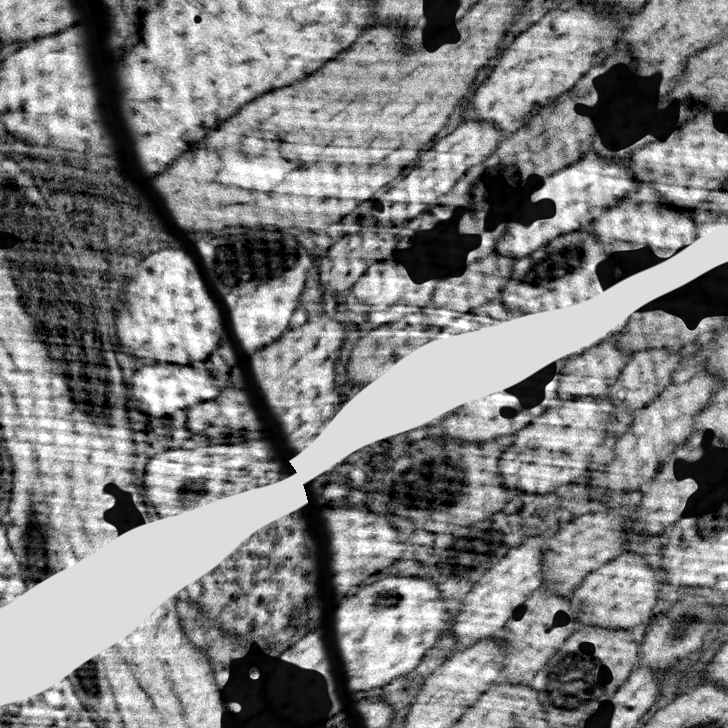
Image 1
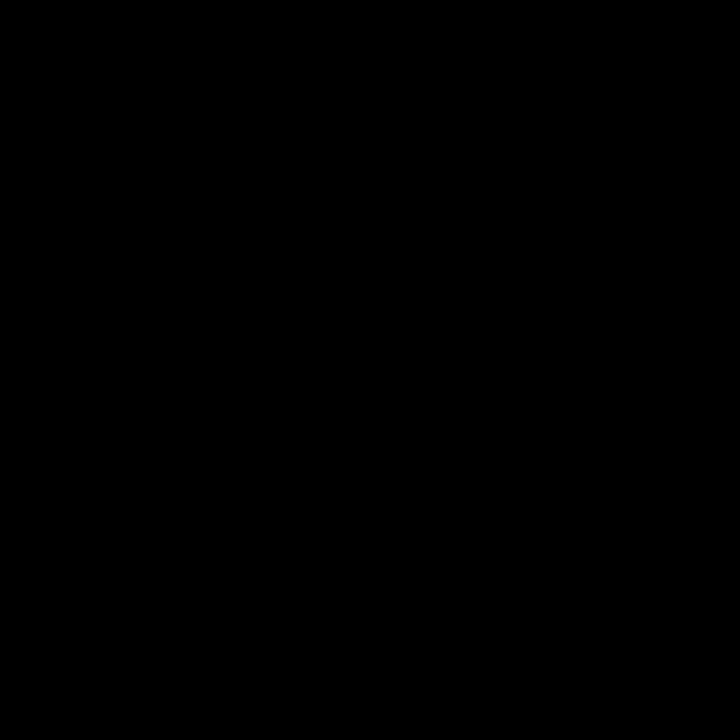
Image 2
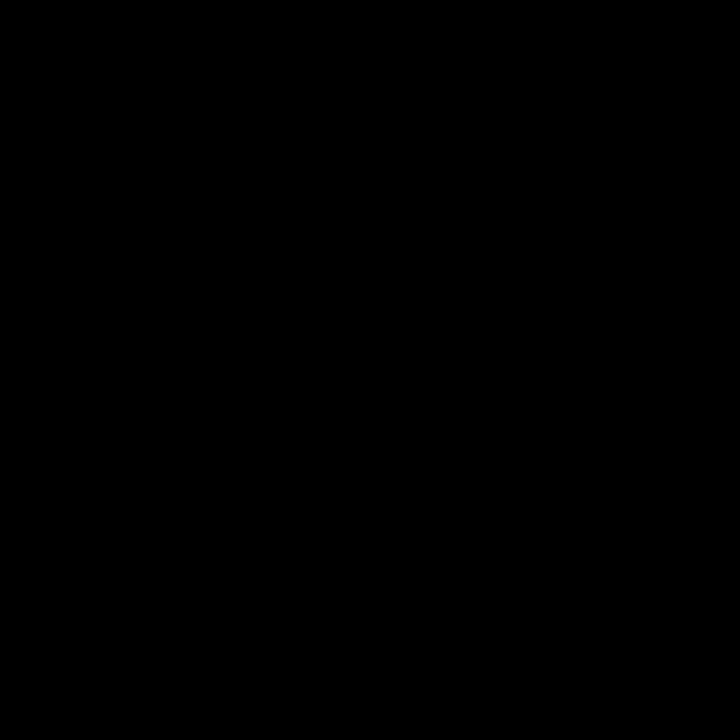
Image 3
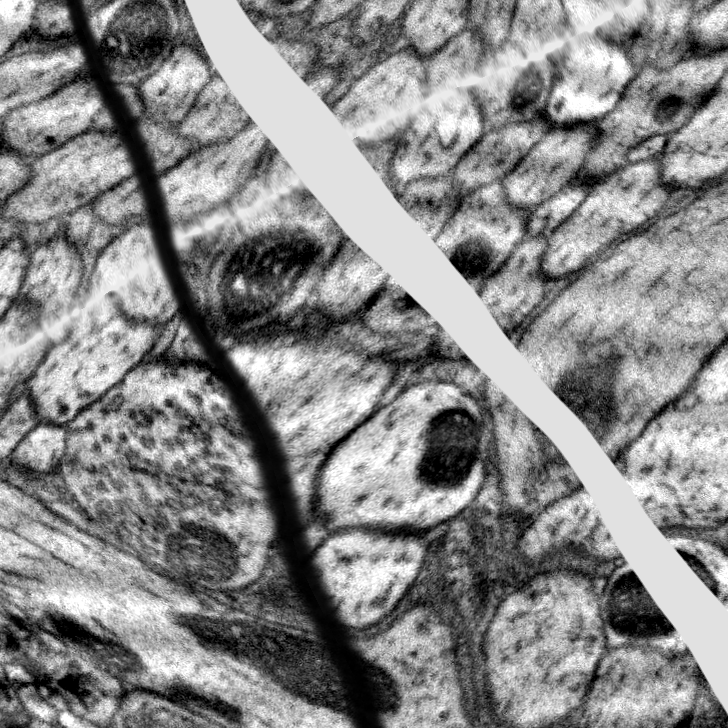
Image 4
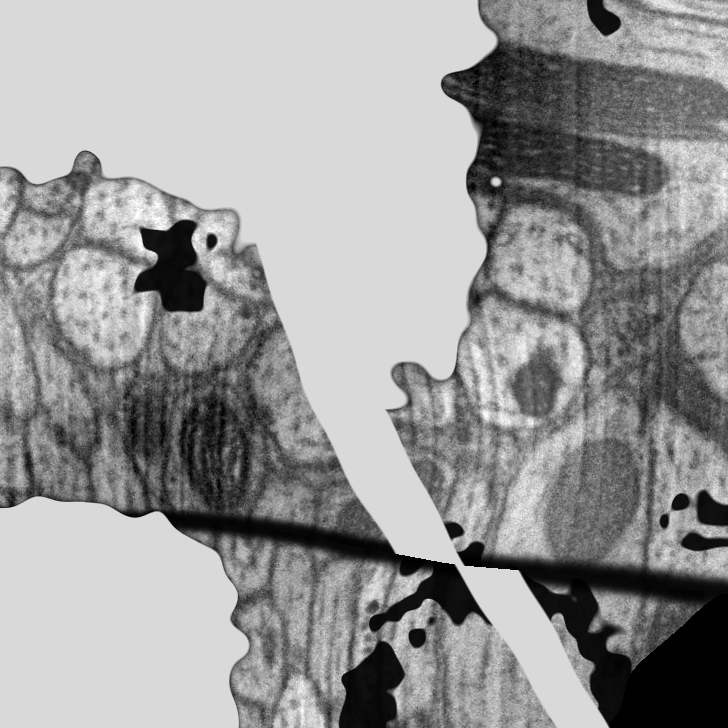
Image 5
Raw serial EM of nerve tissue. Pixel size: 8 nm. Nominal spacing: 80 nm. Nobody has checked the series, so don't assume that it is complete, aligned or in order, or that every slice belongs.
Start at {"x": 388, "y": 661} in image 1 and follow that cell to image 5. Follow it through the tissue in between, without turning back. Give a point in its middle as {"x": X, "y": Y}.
{"x": 102, "y": 301}

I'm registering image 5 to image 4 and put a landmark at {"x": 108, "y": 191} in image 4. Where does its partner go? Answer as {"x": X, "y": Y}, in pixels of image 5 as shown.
{"x": 23, "y": 319}

